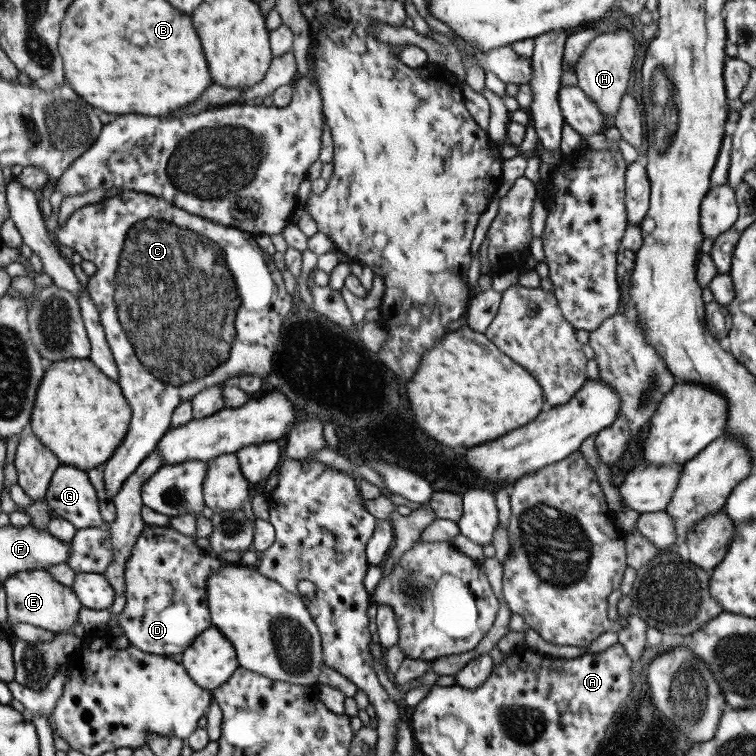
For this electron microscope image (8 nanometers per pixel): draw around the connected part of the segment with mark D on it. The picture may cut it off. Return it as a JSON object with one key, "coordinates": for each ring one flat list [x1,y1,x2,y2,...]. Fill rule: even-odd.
{"coordinates":[[145,525,123,567,125,606,116,615,116,622,123,629,128,644,156,655,181,654,200,632,212,626,206,603,205,579,219,567,221,564,217,557,199,549,194,538,183,536,170,526]]}

